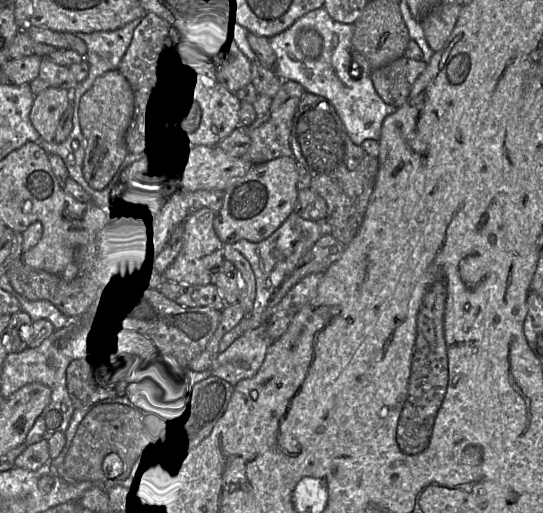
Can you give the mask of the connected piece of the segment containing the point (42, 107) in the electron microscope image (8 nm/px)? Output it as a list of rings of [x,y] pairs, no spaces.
[[[48,87],[34,97],[29,120],[40,140],[53,141],[61,116],[72,105],[66,89]]]

